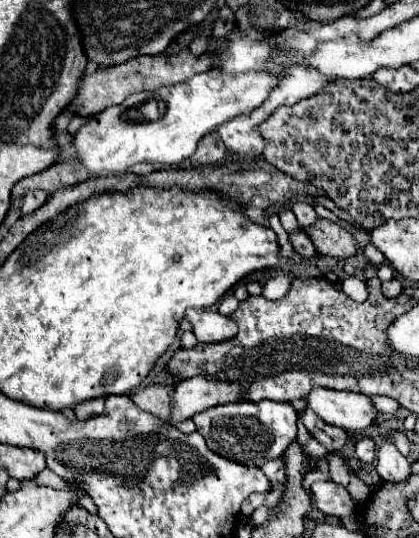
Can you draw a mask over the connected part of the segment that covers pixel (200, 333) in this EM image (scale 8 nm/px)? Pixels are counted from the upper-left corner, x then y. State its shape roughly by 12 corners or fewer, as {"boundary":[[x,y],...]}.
{"boundary":[[189,310],[203,344],[225,342],[237,324],[217,310]]}

